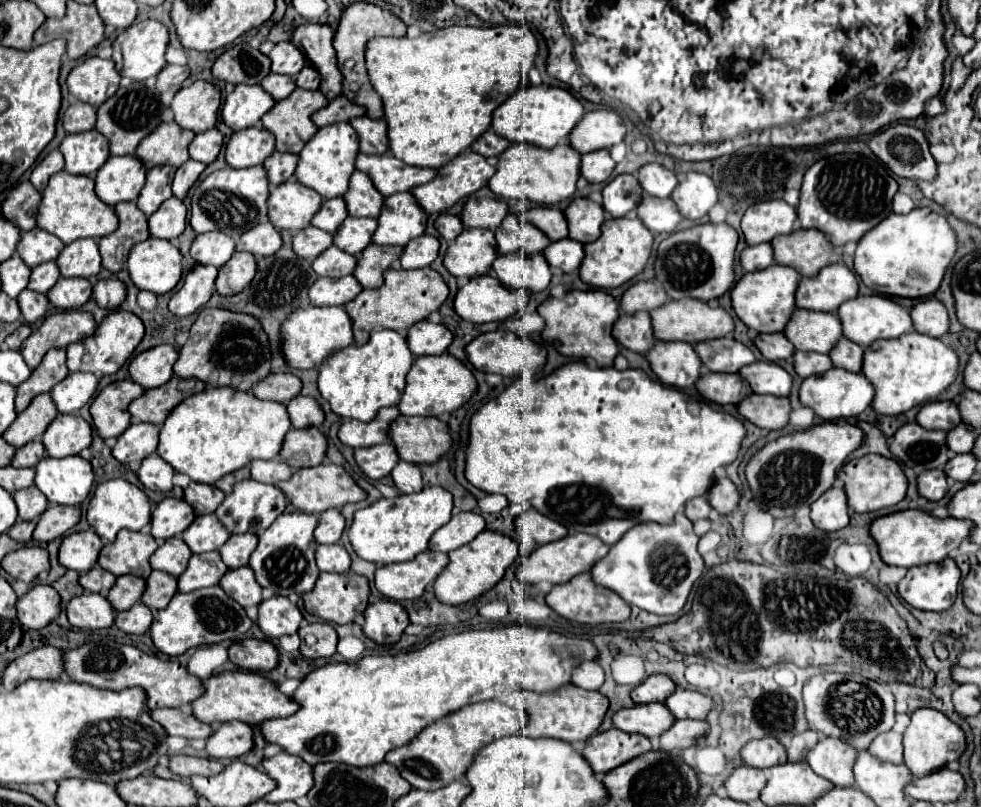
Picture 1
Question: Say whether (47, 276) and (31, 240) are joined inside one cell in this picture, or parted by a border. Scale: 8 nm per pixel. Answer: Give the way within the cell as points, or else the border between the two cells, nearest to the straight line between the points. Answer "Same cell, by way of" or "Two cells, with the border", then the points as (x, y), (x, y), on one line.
Two cells, with the border (31, 268), (37, 267), (42, 263), (46, 263), (46, 261), (55, 261)

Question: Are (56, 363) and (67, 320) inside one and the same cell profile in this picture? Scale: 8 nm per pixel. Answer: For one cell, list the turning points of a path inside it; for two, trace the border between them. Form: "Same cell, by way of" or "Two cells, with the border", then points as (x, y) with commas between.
Two cells, with the border (32, 370), (36, 369), (36, 367), (42, 362), (44, 355), (46, 355), (46, 353), (50, 349), (65, 348)

